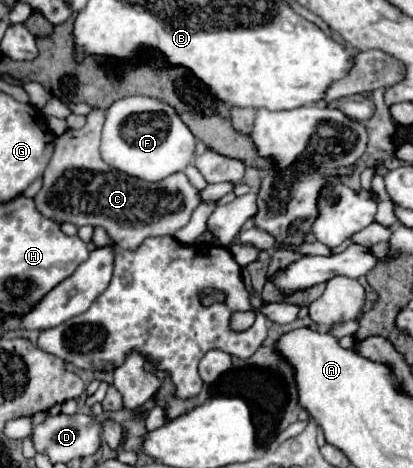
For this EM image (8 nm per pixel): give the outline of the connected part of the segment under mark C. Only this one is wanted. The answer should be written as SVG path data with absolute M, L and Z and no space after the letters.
M94 110L92 114L88 114L88 122L84 128L66 130L62 136L56 138L52 160L48 162L48 168L44 172L44 186L36 194L38 210L58 224L72 222L78 228L84 224L102 226L112 238L112 242L122 250L136 250L148 236L174 236L180 228L188 224L194 208L200 204L198 190L190 184L184 172L176 172L160 182L146 182L108 166L100 156L102 124L104 124L104 110Z

